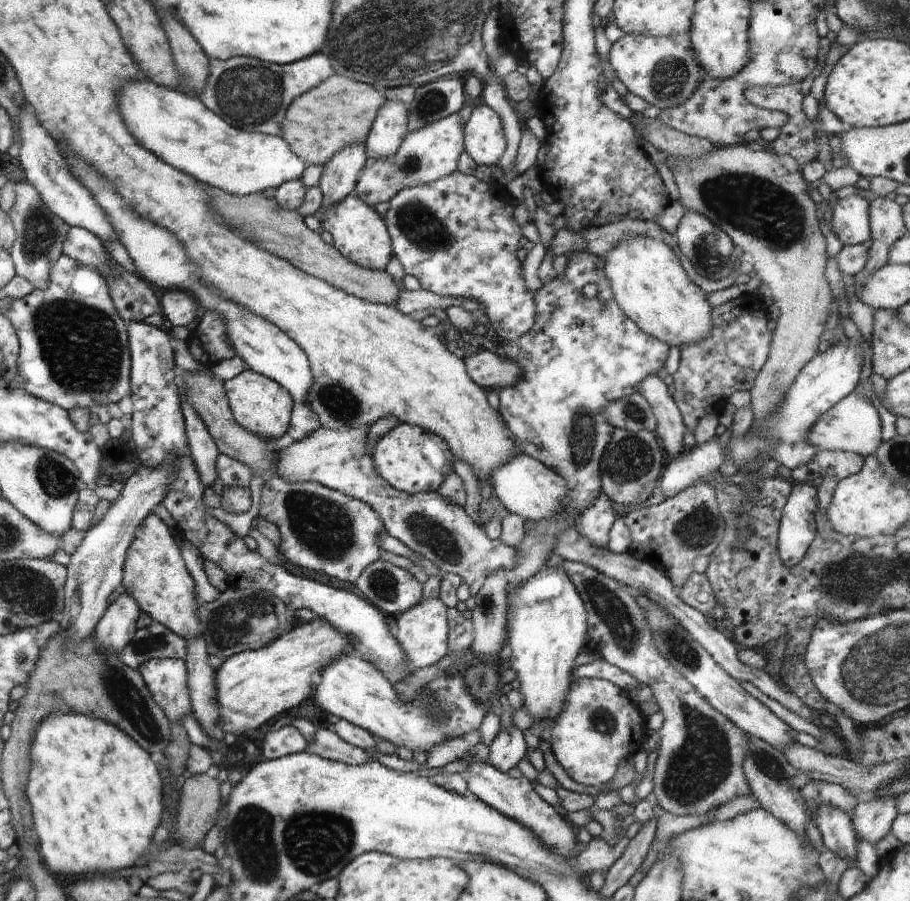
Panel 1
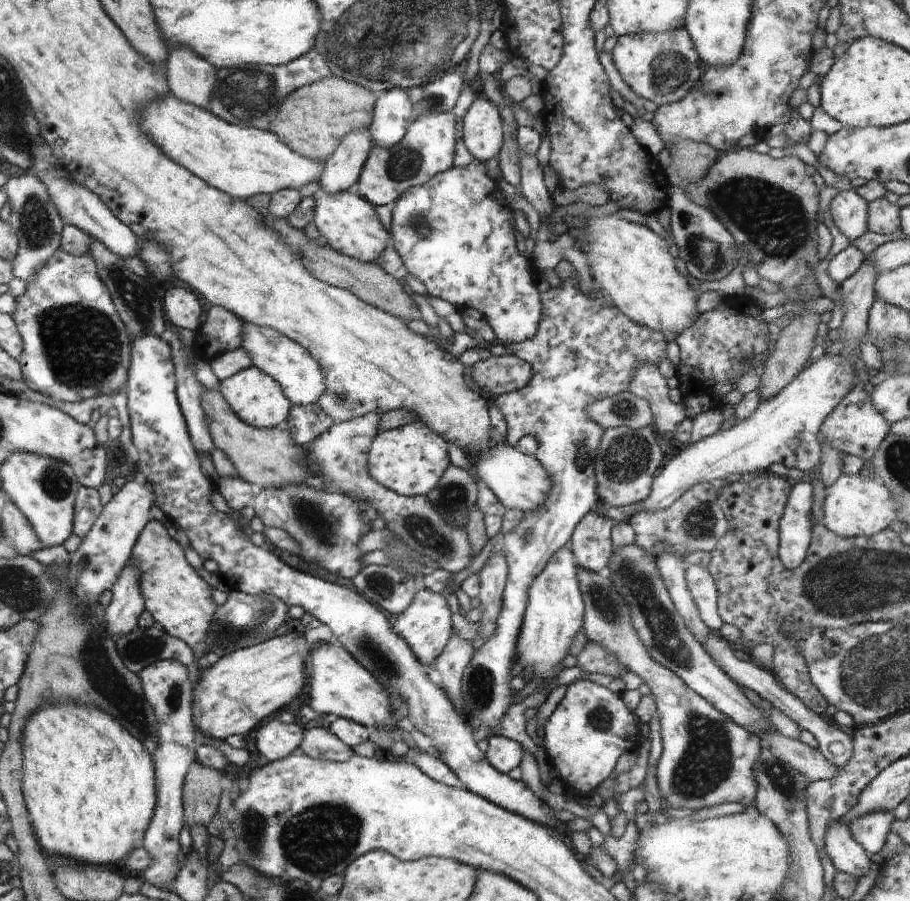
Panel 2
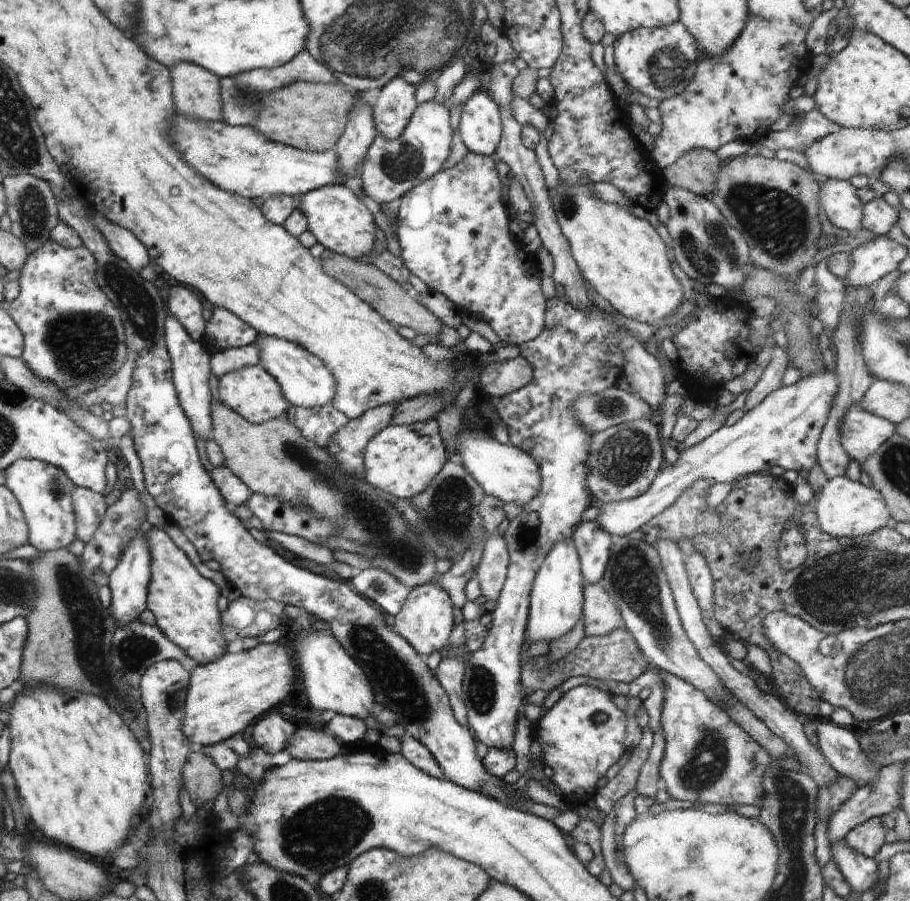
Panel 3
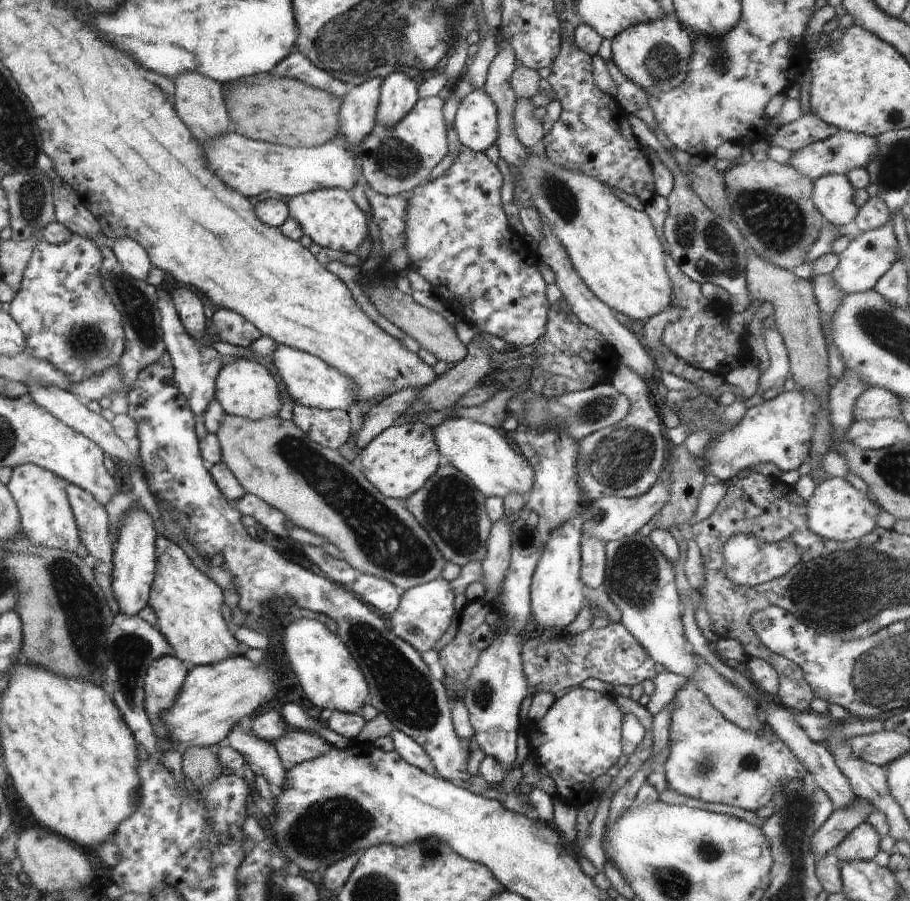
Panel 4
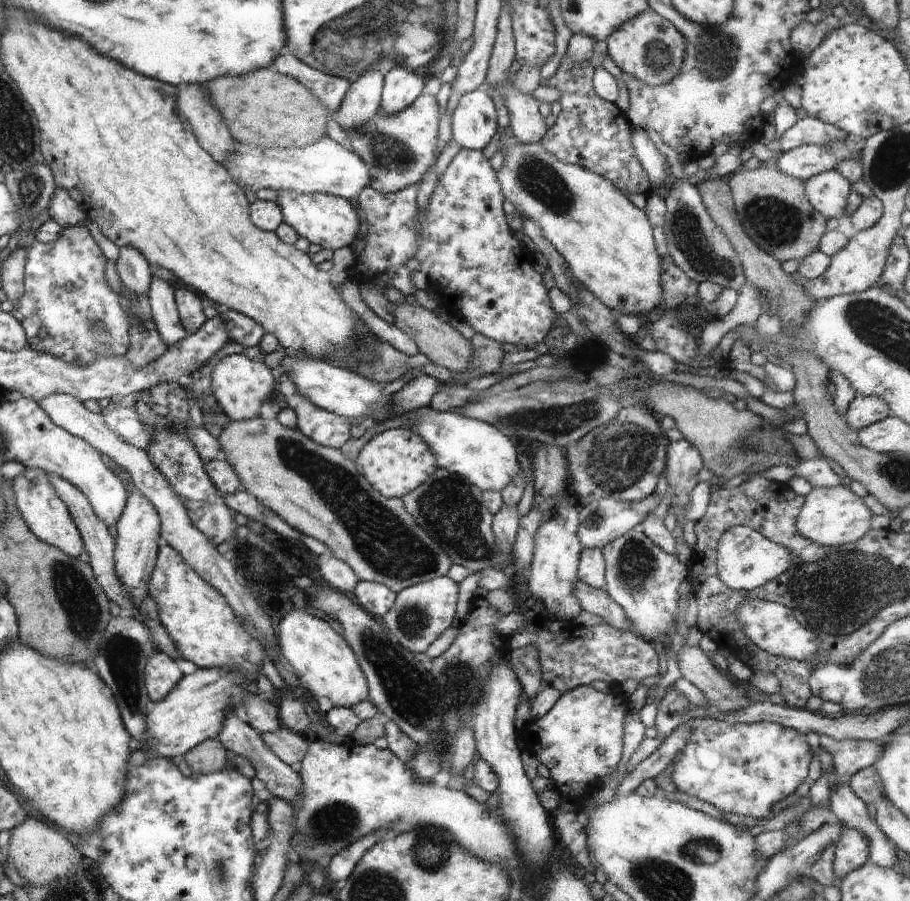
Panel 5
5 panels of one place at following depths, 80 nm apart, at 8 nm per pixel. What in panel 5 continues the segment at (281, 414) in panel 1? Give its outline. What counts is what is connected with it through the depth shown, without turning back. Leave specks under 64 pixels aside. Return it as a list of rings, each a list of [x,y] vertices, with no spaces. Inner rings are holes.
[[[228,355],[223,358],[211,372],[213,400],[228,416],[229,421],[253,419],[260,416],[260,407],[264,402],[272,401],[276,395],[276,372],[264,363],[250,360],[244,355]]]

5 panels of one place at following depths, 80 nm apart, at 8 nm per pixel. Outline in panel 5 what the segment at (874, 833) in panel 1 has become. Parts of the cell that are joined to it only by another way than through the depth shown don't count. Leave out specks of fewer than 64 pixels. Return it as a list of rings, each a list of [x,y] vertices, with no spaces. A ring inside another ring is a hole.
[[[842,827],[839,841],[835,844],[833,869],[842,880],[849,872],[866,864],[871,855],[869,838],[855,828]]]

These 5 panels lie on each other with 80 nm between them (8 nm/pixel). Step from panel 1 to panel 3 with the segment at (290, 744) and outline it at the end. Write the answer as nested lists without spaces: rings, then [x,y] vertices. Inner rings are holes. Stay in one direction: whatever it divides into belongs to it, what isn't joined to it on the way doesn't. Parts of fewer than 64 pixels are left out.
[[[272,710],[257,720],[252,728],[252,736],[257,749],[273,757],[287,748],[287,743],[297,729],[294,721]]]

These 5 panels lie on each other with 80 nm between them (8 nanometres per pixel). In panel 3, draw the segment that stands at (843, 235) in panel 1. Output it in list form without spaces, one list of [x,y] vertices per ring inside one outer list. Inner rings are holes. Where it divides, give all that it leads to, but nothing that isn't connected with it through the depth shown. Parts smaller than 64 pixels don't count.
[[[822,180],[819,192],[821,207],[829,221],[838,228],[854,232],[862,228],[863,202],[849,181]]]

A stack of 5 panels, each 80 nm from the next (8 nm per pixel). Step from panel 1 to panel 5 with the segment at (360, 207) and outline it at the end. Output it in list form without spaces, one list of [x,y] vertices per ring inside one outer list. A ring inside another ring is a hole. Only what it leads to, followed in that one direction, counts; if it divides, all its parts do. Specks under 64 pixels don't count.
[[[282,191],[278,193],[276,203],[282,211],[283,222],[289,224],[292,230],[300,237],[306,238],[310,244],[336,250],[343,246],[350,248],[357,243],[355,239],[360,228],[360,218],[356,213],[355,202],[326,193],[300,194],[294,191]]]

